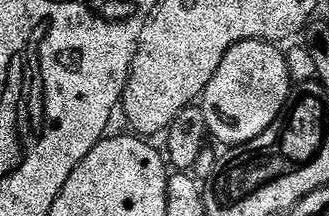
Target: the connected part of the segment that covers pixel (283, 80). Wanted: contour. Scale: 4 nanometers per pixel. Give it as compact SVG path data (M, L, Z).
M263 39L241 41L221 57L213 81L204 89L201 106L205 113L205 125L210 138L219 143L227 143L228 148L241 147L253 141L277 121L283 106L291 97L293 84L287 56L273 43Z

